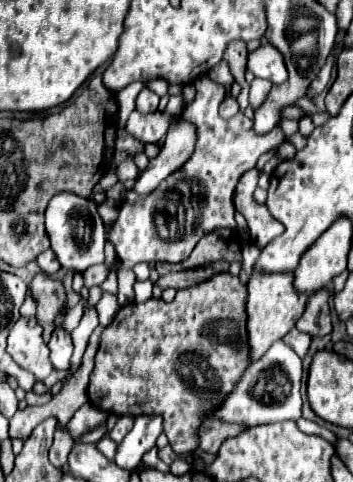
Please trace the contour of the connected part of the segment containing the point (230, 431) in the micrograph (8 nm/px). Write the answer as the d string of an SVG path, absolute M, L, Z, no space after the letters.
M209 418L209 422L201 426L201 446L199 448L211 454L217 454L217 450L227 438L239 436L243 430L247 430L247 426L243 424L227 424L227 422L221 422L219 418Z

